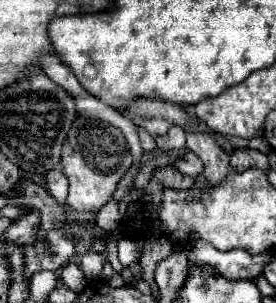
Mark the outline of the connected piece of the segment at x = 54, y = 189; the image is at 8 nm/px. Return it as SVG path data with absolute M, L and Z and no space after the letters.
M50 170L49 174L45 176L45 184L47 184L49 194L55 200L59 200L59 202L65 202L67 200L69 190L68 180L60 170Z

